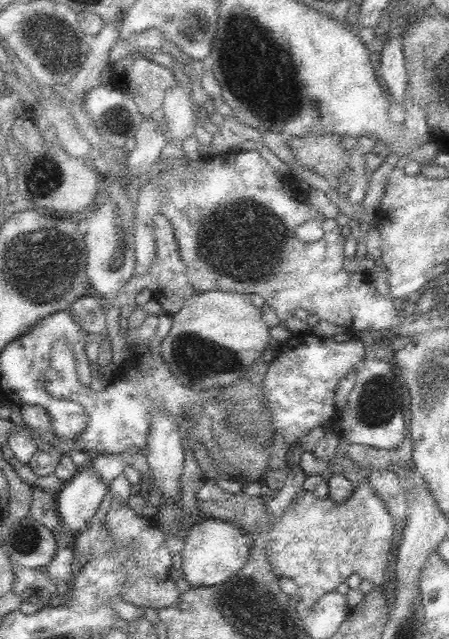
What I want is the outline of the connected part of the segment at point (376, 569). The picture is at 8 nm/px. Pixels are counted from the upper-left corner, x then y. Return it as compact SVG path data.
M409 437L403 440L403 444L399 448L393 450L385 450L383 448L359 446L350 446L348 455L351 460L360 468L364 468L367 479L361 481L354 487L353 494L349 500L341 502L341 504L332 506L328 497L317 496L314 491L305 489L299 490L290 500L290 505L285 509L281 516L276 519L267 519L267 504L271 497L266 494L261 496L247 496L243 492L227 494L217 500L200 500L196 502L196 507L202 516L215 518L225 522L232 522L234 516L239 519L241 529L251 538L255 536L264 536L267 546L267 559L271 570L275 576L279 578L285 577L295 581L297 585L296 594L299 600L296 601L295 608L298 616L304 620L304 616L311 610L313 603L328 592L335 590L342 582L346 582L351 574L359 574L361 579L373 582L374 586L381 587L385 584L385 574L391 574L392 564L389 562L391 556L391 544L393 544L393 534L395 534L395 519L387 509L387 503L381 499L379 493L375 491L371 481L368 478L368 472L373 470L384 470L389 464L405 464L412 460L412 444Z

